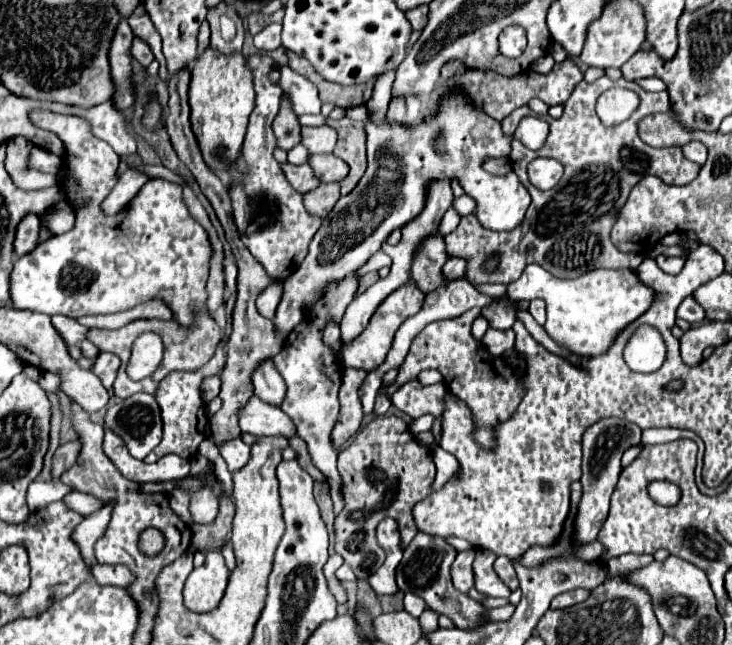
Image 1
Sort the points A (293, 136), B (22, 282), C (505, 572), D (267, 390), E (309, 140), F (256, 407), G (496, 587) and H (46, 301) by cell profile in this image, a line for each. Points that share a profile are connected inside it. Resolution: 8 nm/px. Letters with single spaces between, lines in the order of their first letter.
A
B H
C
D
E
F
G

